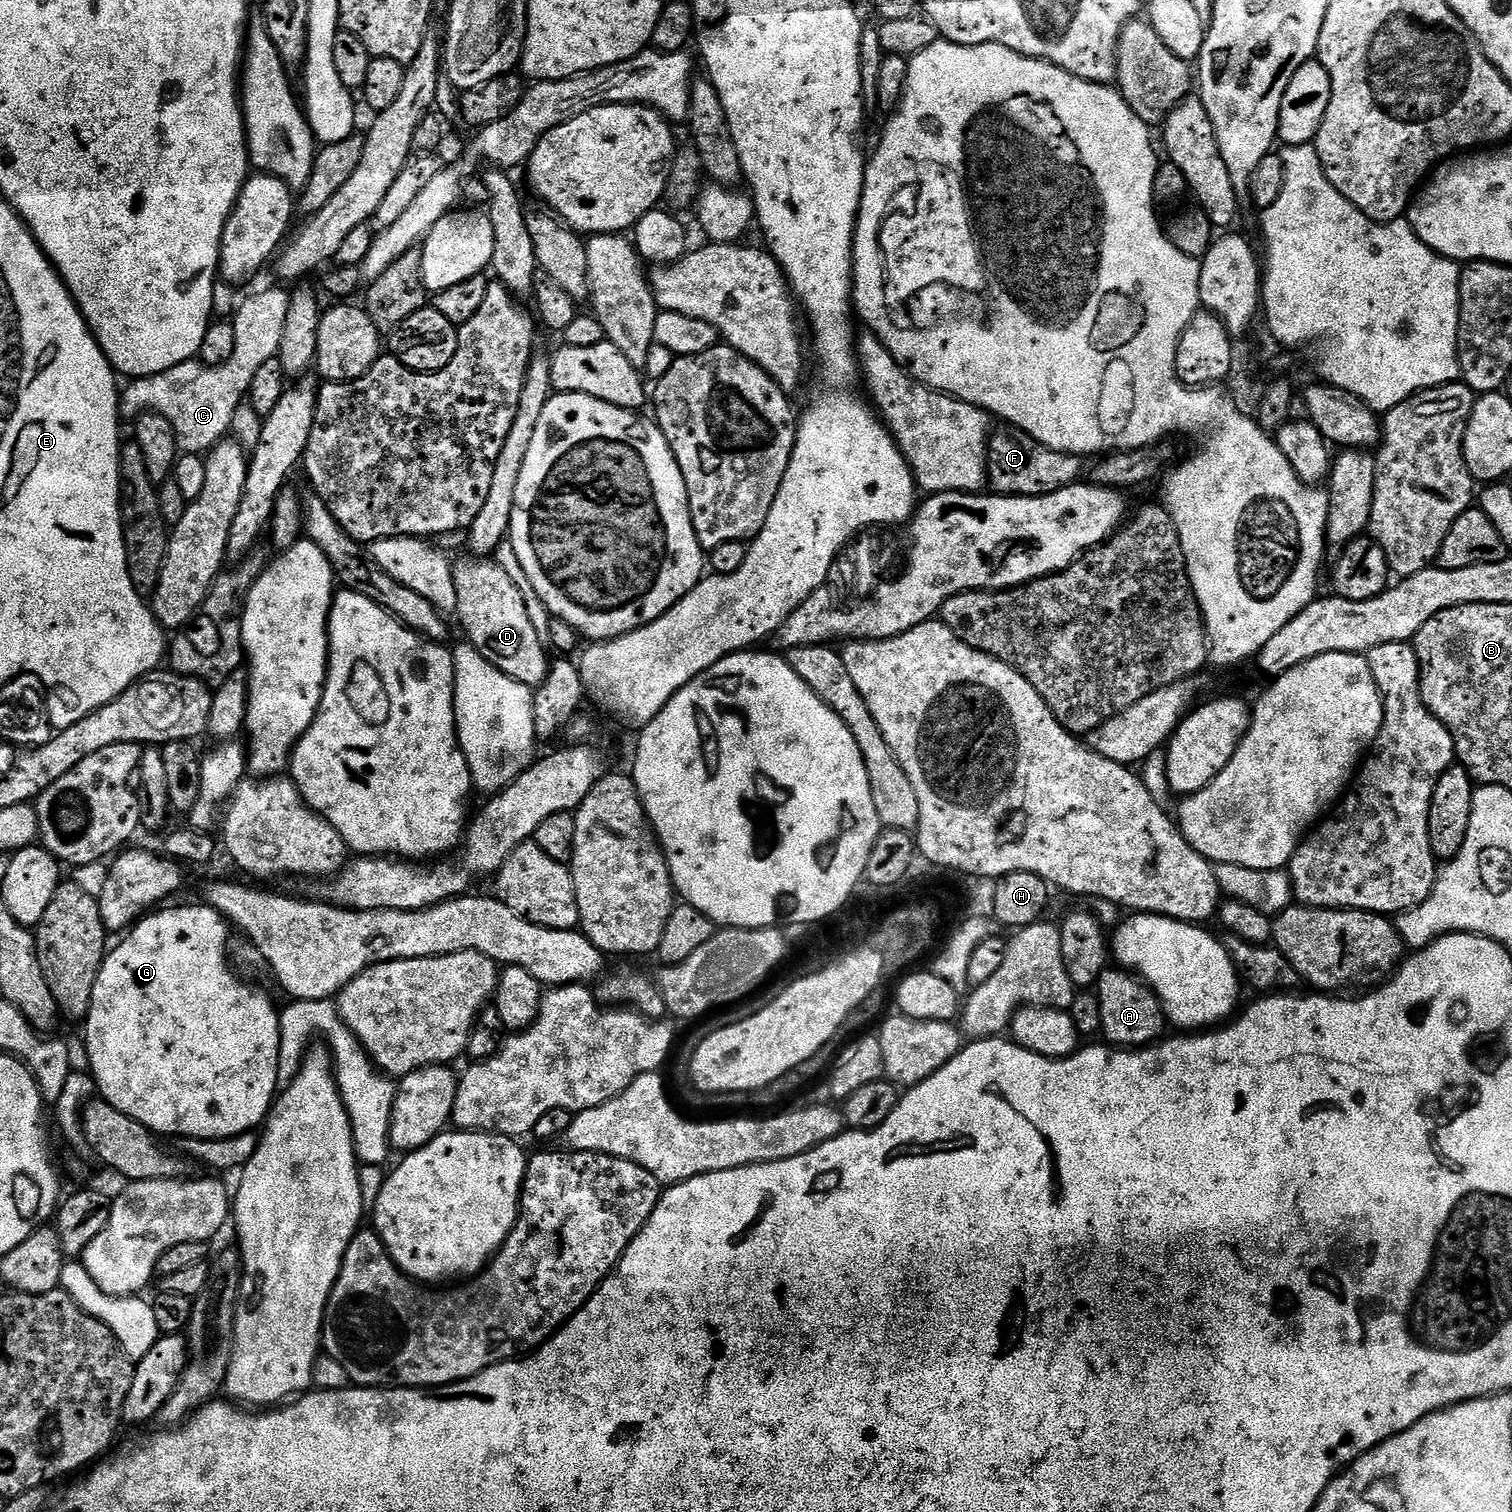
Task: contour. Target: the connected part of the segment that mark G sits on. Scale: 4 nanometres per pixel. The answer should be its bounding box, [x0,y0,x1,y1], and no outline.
[82,903,280,1138]

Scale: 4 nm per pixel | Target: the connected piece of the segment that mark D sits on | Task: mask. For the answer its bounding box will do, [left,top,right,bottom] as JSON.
[452,554,550,688]

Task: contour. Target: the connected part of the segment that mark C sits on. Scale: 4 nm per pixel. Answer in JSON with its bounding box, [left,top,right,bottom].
[122,288,288,454]

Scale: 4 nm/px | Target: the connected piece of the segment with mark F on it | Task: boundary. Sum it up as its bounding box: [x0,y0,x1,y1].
[988,426,1085,496]

